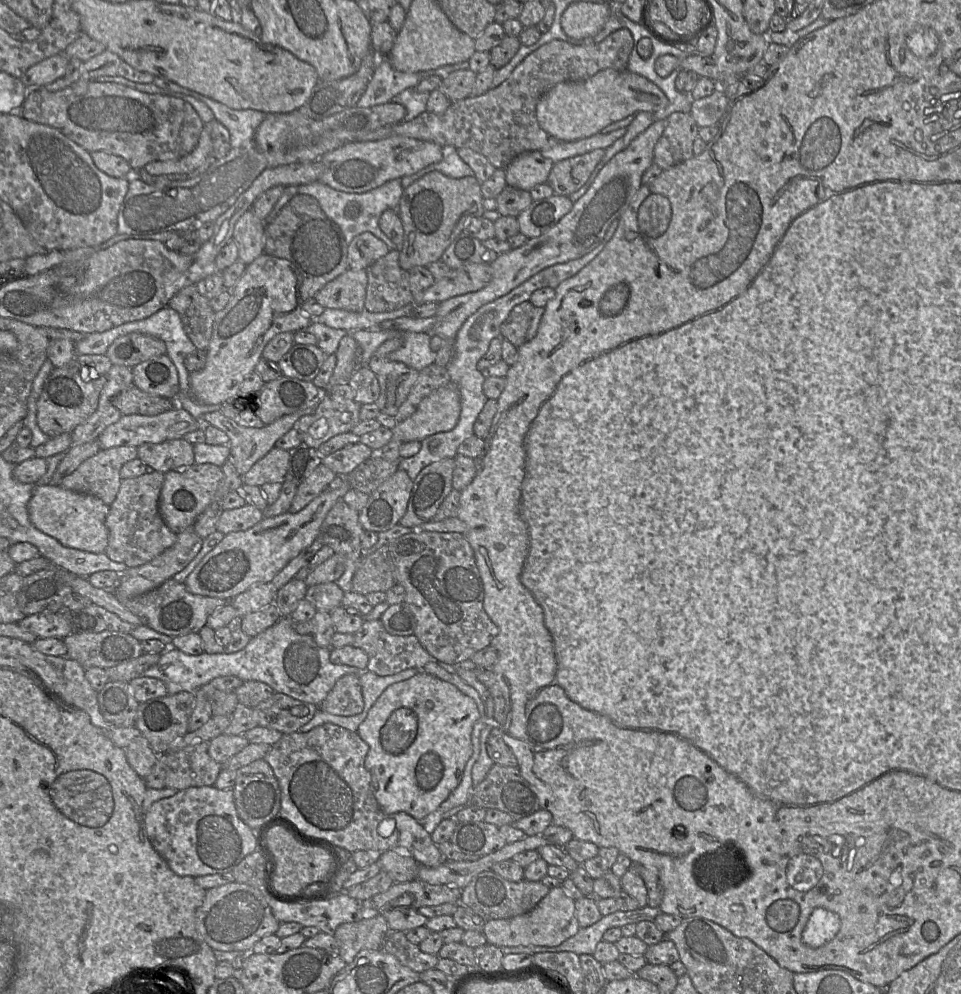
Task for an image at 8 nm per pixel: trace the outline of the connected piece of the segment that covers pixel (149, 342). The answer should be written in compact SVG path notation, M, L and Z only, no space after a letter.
M131 333L117 338L108 348L106 355L113 364L132 369L141 362L165 355L163 340L140 333Z

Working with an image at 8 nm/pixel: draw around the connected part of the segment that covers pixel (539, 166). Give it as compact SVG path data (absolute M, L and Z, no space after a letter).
M539 151L524 152L505 168L507 185L530 191L536 185L546 183L553 164Z

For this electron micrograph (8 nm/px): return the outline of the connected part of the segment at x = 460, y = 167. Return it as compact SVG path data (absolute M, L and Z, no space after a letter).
M444 148L443 158L440 162L430 164L412 175L402 177L400 179L401 185L405 189L411 183L432 171L439 171L444 175L455 179L474 175L471 167L458 155L456 148Z

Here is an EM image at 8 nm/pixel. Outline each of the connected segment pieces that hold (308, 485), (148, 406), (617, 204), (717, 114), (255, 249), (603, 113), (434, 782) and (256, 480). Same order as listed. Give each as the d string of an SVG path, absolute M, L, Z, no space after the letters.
M322 463L299 486L289 508L290 513L297 513L324 491L337 475Z
M136 386L120 392L113 399L113 405L122 415L157 415L173 409L176 397L167 399L161 396L150 395Z
M655 120L624 150L616 153L600 169L586 193L573 203L570 212L556 225L538 237L527 239L522 246L499 254L490 264L492 275L485 287L439 303L435 315L436 322L427 334L430 337L437 335L444 339L456 339L457 332L463 323L481 306L508 294L547 267L578 259L594 250L603 240L609 226L614 220L619 220L641 187L642 175L653 163L654 147L665 126L666 120Z
M717 88L711 95L693 100L689 113L699 128L713 126L723 118L729 104L728 97Z
M251 209L237 221L233 231L233 240L238 246L238 256L245 265L252 263L264 253L265 223L260 221Z
M603 69L583 81L561 82L547 91L536 106L540 127L559 141L576 141L601 133L609 124L638 112L655 112L669 101L654 83L629 70Z
M423 670L411 678L391 684L379 696L357 733L368 744L365 767L371 775L373 794L386 814L405 812L418 821L434 812L459 785L472 755L471 733L480 718L474 700L453 684Z
M272 448L242 476L246 485L261 487L267 483L283 483L289 468L289 452Z

